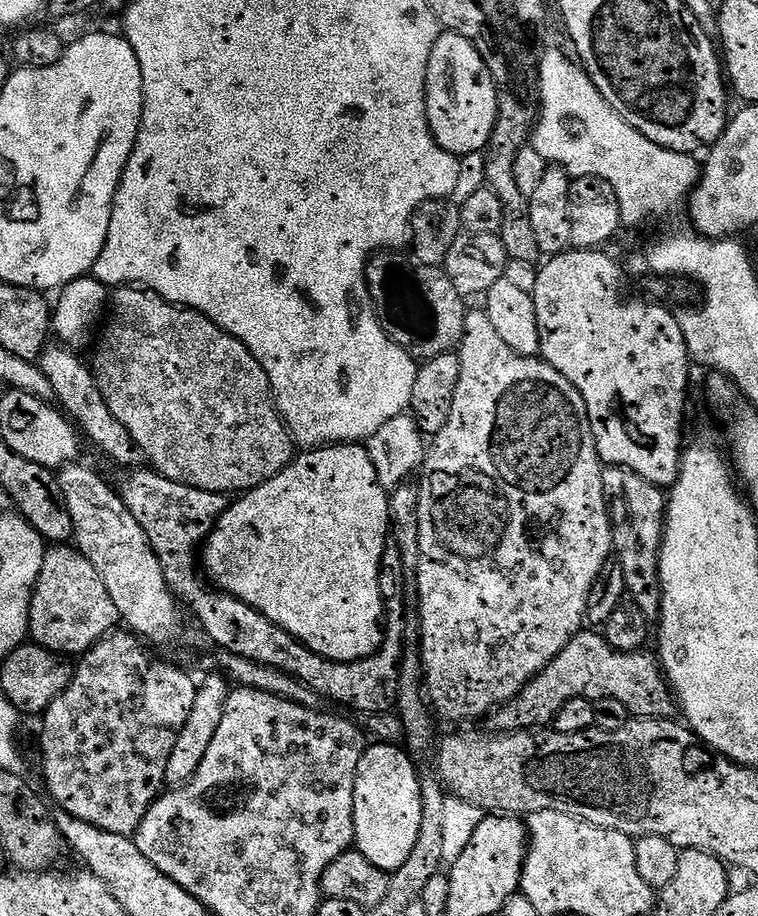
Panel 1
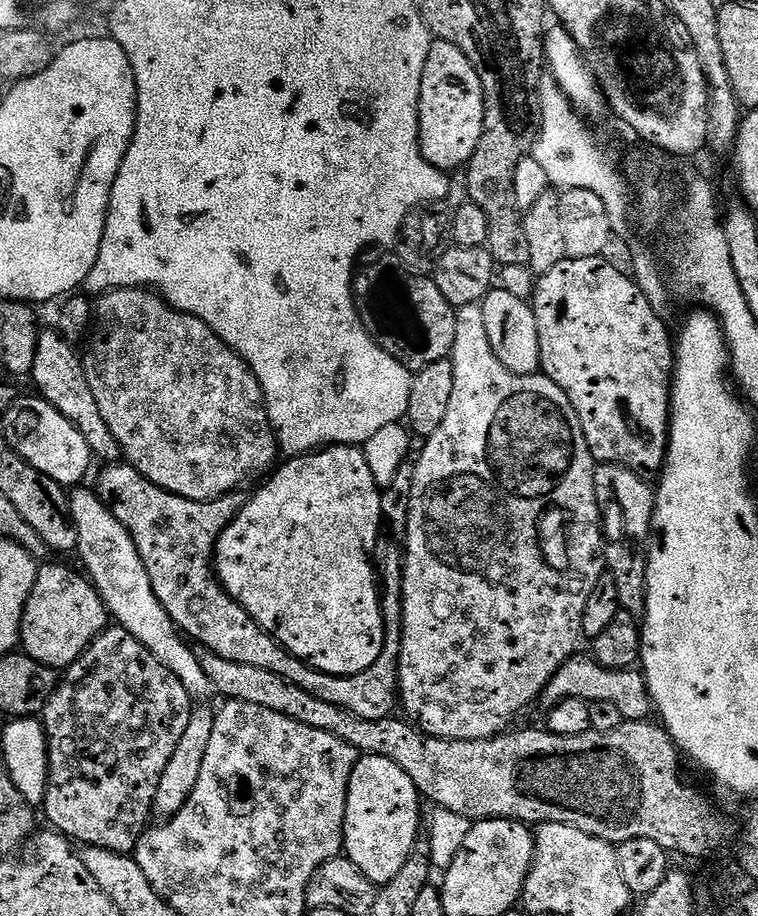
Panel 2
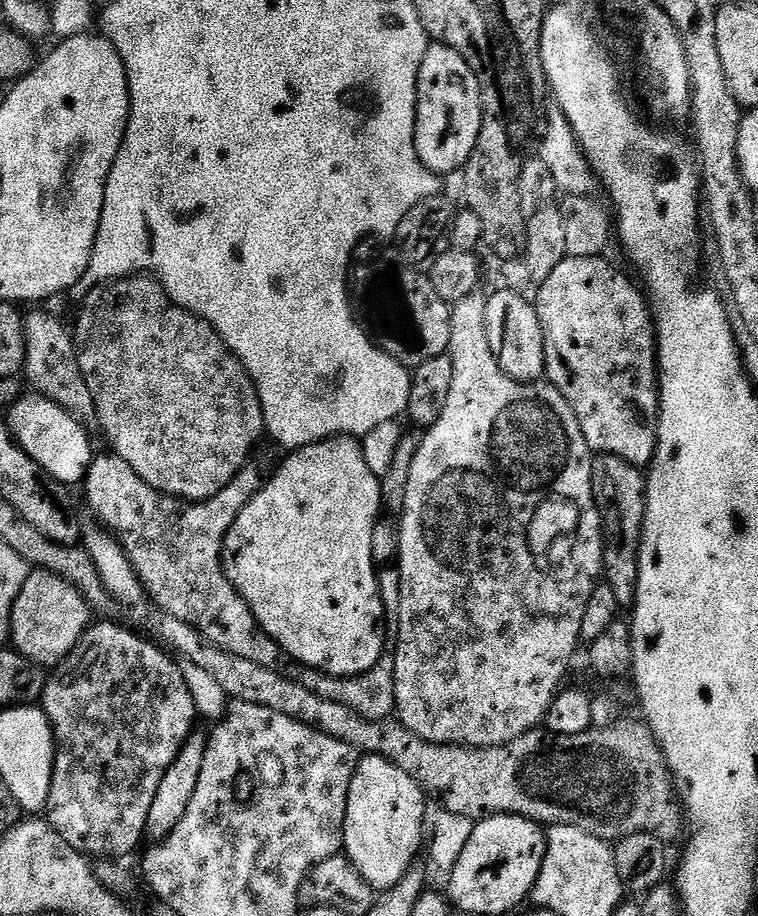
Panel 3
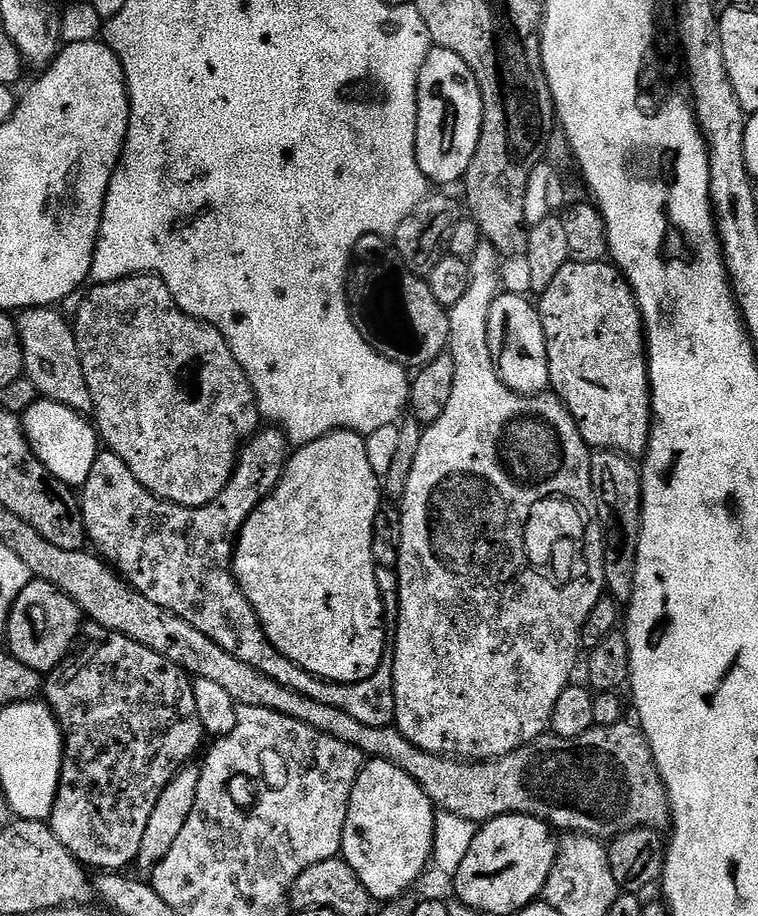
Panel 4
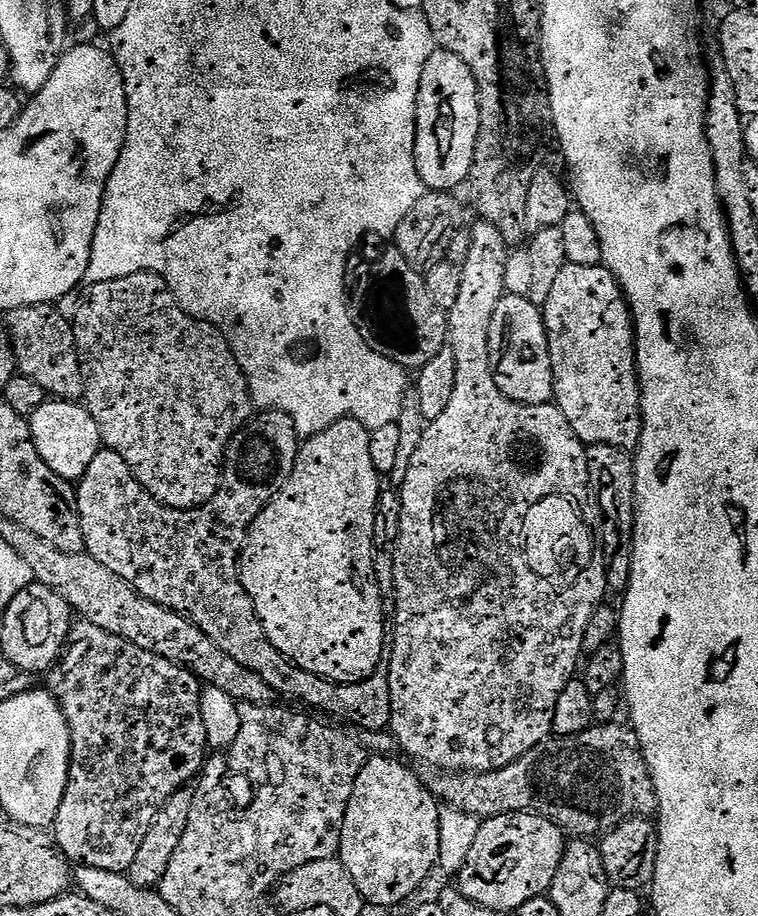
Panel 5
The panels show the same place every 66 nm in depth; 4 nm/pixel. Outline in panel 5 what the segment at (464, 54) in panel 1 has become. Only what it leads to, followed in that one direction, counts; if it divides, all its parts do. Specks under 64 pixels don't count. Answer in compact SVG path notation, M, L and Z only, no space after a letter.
M432 52L422 70L416 103L416 165L425 189L452 192L467 181L479 133L480 91L470 66L458 54Z

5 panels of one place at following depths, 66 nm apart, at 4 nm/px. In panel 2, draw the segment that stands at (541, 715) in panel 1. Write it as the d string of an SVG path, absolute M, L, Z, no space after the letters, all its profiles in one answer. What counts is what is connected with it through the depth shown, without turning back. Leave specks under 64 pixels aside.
M570 659L561 666L558 674L554 674L554 678L544 688L542 700L543 703L546 702L545 705L551 706L566 698L582 698L589 702L601 700L618 706L618 710L628 722L644 722L651 717L648 715L653 715L652 696L648 692L648 684L639 671L619 672L618 670L610 670L597 664L595 659L587 659L581 662L580 668L576 668L577 661L575 659Z

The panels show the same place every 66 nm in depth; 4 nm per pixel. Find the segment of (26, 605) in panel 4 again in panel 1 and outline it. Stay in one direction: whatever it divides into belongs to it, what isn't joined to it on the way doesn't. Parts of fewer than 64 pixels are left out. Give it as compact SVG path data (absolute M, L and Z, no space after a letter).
M52 546L45 551L28 615L31 643L61 658L79 658L109 635L119 620L106 586L86 557L72 546Z

